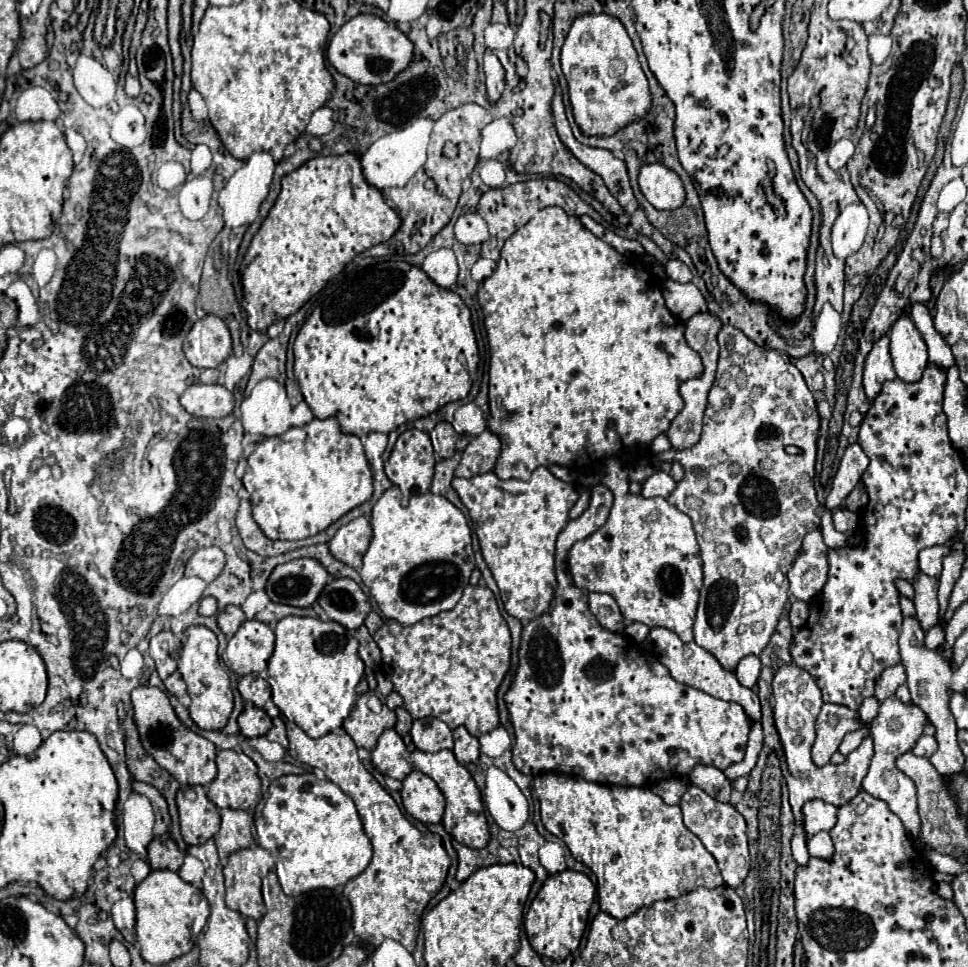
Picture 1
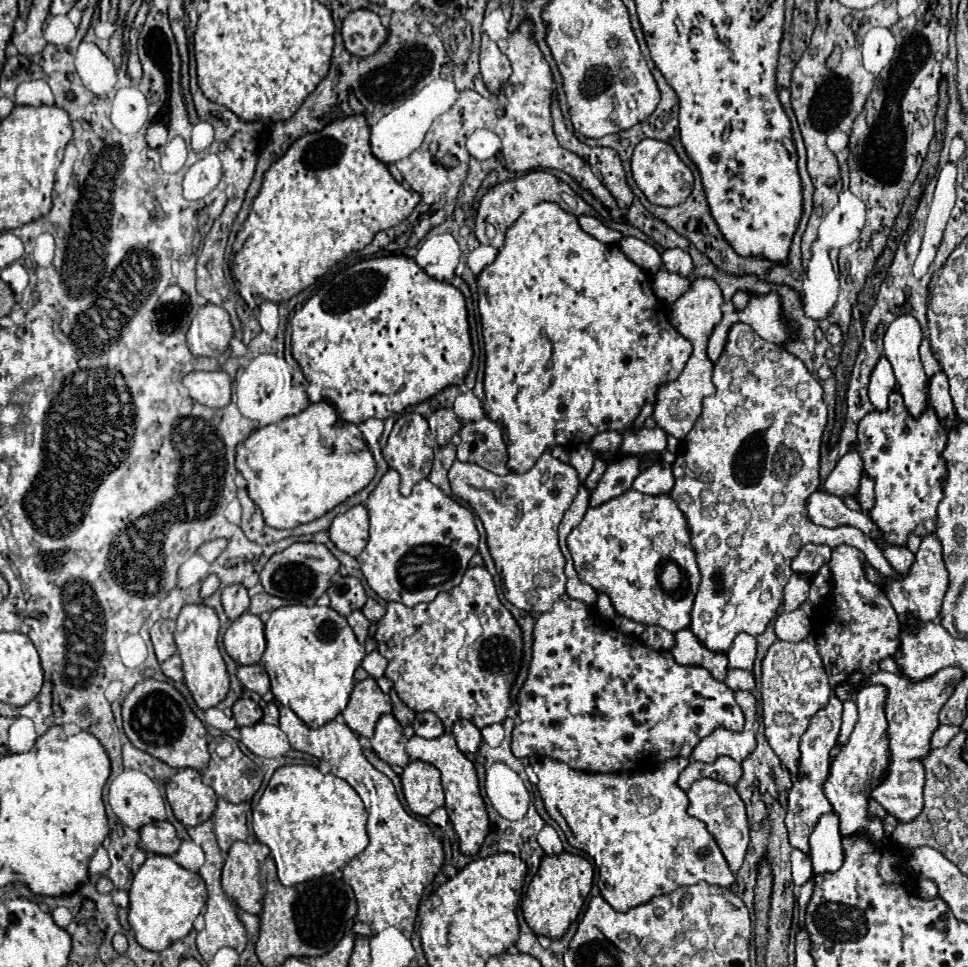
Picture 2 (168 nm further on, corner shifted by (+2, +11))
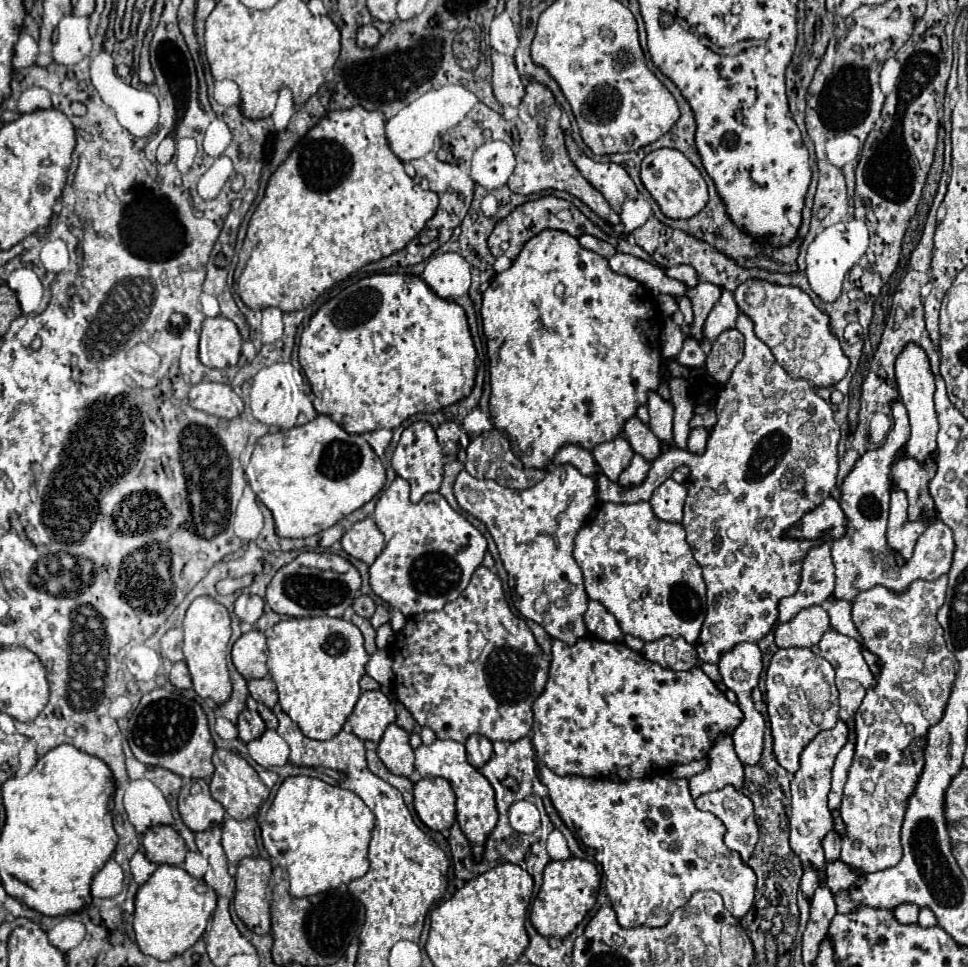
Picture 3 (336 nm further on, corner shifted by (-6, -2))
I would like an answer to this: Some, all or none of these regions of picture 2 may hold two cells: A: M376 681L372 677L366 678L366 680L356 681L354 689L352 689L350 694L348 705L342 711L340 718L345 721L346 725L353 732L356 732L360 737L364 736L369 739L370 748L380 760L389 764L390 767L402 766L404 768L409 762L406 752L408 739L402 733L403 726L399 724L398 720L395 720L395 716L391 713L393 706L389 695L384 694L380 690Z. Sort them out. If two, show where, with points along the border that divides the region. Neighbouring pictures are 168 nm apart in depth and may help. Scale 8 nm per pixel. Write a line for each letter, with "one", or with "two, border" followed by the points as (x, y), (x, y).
A: two, border (391, 713), (385, 713), (377, 721), (370, 739)

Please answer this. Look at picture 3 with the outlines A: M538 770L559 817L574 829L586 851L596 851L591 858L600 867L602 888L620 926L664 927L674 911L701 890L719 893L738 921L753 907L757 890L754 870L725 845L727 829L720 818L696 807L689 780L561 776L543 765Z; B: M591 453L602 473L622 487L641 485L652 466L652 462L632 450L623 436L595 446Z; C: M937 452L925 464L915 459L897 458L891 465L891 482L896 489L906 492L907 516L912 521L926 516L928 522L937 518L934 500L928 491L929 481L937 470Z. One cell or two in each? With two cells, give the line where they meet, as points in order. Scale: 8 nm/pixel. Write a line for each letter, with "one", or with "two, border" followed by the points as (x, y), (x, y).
A: one
B: two, border (635, 453), (618, 475), (617, 480)
C: one

